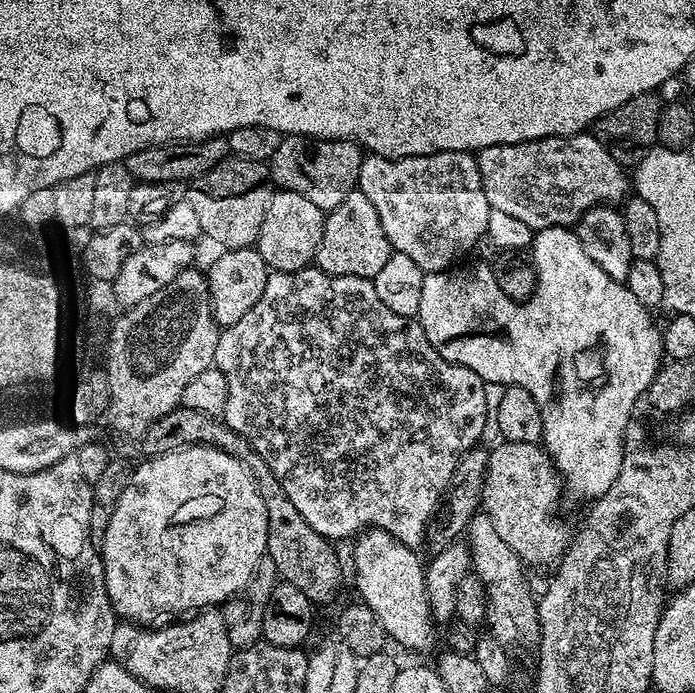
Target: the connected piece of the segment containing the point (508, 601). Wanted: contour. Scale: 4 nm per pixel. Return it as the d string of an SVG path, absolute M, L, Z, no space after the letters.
M477 514L467 526L466 543L472 553L472 568L475 579L484 584L484 595L488 601L486 624L491 635L497 636L506 646L521 644L528 648L540 643L540 605L537 593L532 593L528 580L524 577L525 565L502 542L494 522L483 514Z

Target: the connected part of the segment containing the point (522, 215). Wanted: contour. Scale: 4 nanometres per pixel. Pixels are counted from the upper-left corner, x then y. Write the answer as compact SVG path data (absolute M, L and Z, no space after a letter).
M587 131L578 132L575 136L551 136L530 142L490 146L475 153L475 157L489 209L502 210L502 214L519 218L534 230L575 226L586 210L598 204L619 205L630 192L630 176L624 173L627 172L625 165L618 163L610 150L606 150L606 146Z

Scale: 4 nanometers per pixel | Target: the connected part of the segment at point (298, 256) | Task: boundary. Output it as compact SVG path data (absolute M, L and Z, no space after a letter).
M273 191L254 247L273 272L297 272L307 268L315 261L318 242L322 242L325 215L325 209L314 206L314 202L310 202L310 198L302 198L302 194Z

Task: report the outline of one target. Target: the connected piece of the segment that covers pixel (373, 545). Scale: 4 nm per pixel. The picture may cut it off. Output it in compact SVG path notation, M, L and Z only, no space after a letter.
M369 529L359 533L354 543L356 545L352 548L352 564L356 567L356 588L360 591L359 599L367 608L374 610L374 614L378 614L378 622L382 622L389 641L397 640L402 647L413 648L416 652L426 651L435 642L436 636L432 633L434 617L424 587L425 565L422 560L420 564L413 549L407 548L402 542L398 542L398 538L380 529Z

